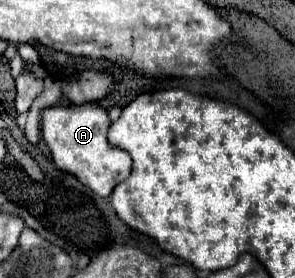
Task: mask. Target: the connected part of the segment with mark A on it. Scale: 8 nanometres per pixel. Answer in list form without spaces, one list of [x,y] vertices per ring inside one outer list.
[[[97,102],[51,106],[41,112],[41,136],[51,150],[51,158],[57,168],[77,176],[95,194],[109,196],[119,180],[125,180],[131,172],[131,156],[121,148],[115,148],[107,140],[107,128],[111,124],[109,112]]]

